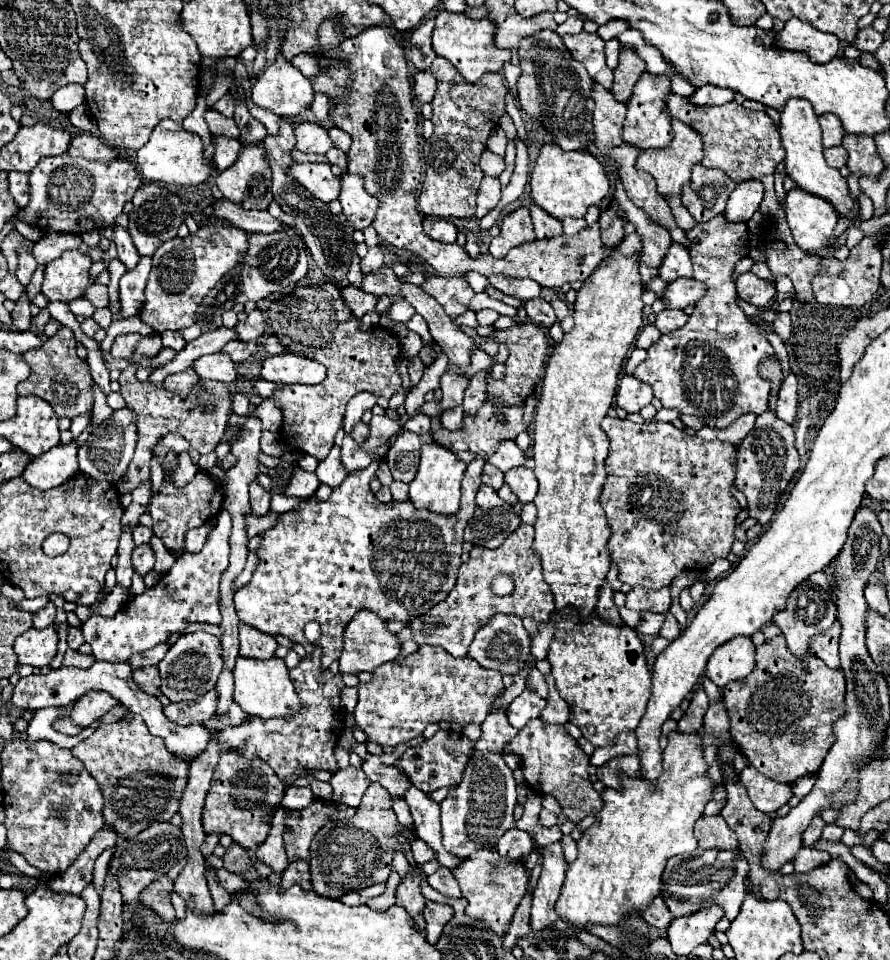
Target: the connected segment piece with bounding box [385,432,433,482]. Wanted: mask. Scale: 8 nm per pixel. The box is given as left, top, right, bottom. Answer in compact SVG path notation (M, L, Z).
M403 432L401 436L397 436L393 446L389 448L389 456L385 458L395 480L411 482L415 478L419 466L419 450L429 442L433 442L431 434Z

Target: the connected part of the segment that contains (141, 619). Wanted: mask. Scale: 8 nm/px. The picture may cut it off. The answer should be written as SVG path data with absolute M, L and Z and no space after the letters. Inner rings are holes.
M221 510L217 524L205 544L197 554L179 556L173 568L159 580L155 588L145 590L141 596L133 596L127 606L123 606L113 618L91 616L81 632L85 642L91 646L93 656L103 662L123 662L137 652L145 652L161 642L167 642L173 634L185 630L193 622L221 624L219 612L219 578L229 566L231 534L231 516L227 510Z

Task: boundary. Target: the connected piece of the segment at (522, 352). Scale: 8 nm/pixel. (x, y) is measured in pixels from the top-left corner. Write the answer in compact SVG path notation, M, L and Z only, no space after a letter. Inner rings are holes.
M515 324L511 330L497 330L497 336L487 338L489 342L503 342L509 348L509 358L507 358L507 374L503 380L491 380L489 376L489 384L487 384L487 392L489 396L497 396L501 400L505 400L505 404L513 406L513 404L521 404L537 386L543 370L545 370L545 360L549 354L549 338L545 328L537 326L537 324Z

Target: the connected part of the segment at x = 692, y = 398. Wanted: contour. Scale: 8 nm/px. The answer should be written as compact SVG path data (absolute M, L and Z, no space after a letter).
M717 214L715 218L707 222L695 224L695 228L685 232L689 240L689 256L695 270L695 280L701 280L707 284L705 298L695 304L695 312L689 316L687 324L675 332L663 334L647 352L647 360L641 362L633 376L653 388L653 396L663 402L665 408L677 408L681 414L693 414L703 420L705 426L711 428L727 428L731 422L735 422L741 414L753 412L761 414L767 410L767 398L771 390L771 382L759 376L759 364L763 356L773 356L773 346L769 344L765 332L753 324L745 312L735 304L737 292L733 282L733 270L735 264L747 256L747 224L745 222L727 222L723 214Z

